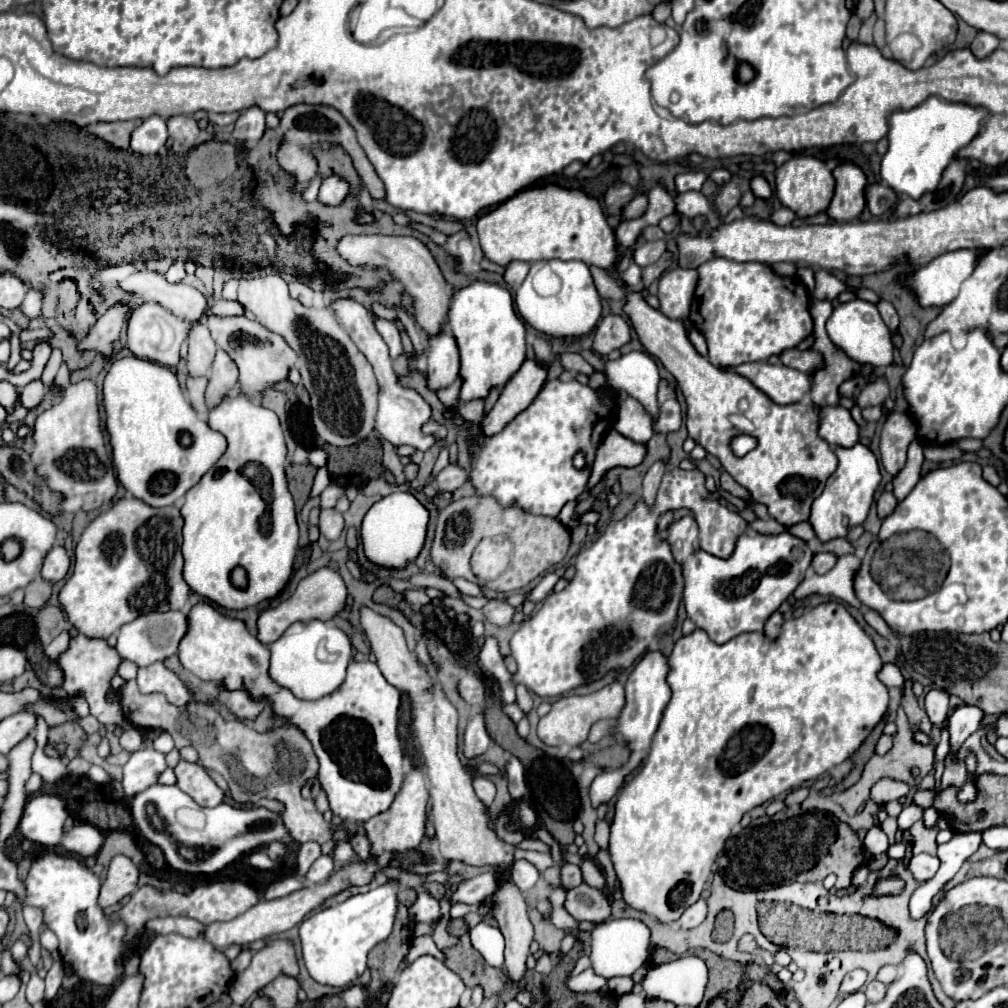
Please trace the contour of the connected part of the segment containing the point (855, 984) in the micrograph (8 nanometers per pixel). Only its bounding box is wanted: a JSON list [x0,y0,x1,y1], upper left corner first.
[840,970,866,994]

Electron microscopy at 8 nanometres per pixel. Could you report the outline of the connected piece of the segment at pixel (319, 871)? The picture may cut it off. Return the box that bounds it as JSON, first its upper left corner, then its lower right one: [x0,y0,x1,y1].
[306,856,334,882]

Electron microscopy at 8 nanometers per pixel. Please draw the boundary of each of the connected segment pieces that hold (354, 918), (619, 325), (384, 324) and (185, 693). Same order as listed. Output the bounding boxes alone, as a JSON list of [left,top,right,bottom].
[[300,880,400,988],[592,314,630,356],[374,318,404,358],[138,662,194,706]]

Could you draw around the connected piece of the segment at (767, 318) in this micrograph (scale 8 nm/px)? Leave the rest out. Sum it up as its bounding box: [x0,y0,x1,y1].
[690,258,812,368]

